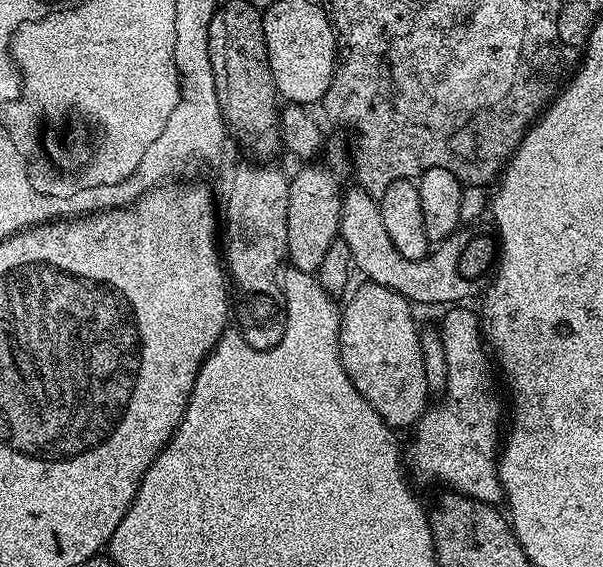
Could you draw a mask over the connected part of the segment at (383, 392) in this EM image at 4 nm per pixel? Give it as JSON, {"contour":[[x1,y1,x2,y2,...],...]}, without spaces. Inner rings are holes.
{"contour":[[365,281,361,283,341,311,339,324,339,355,349,373,351,383,361,393,377,414,393,429,414,426,429,403,425,369,420,345,420,330,411,315,410,300,387,286]]}

